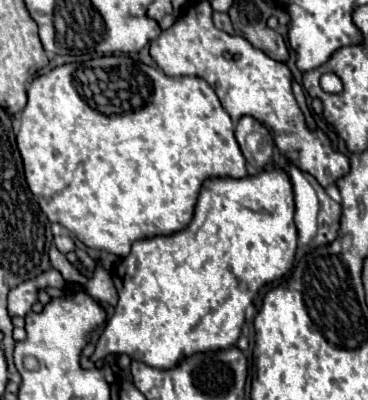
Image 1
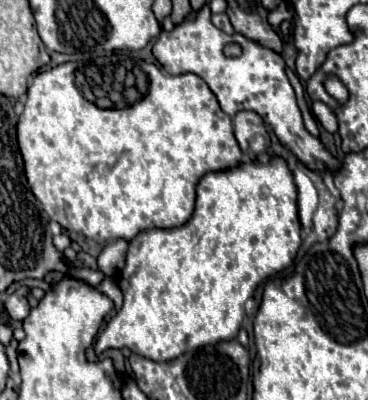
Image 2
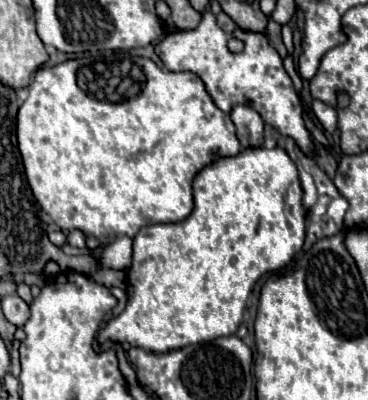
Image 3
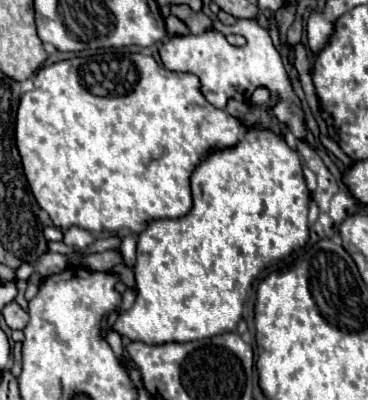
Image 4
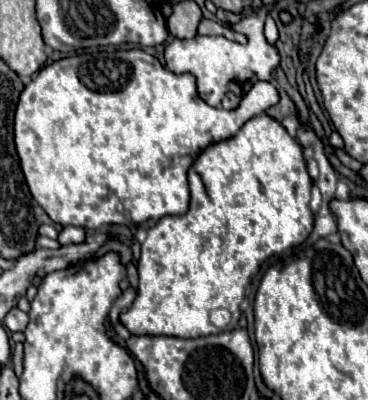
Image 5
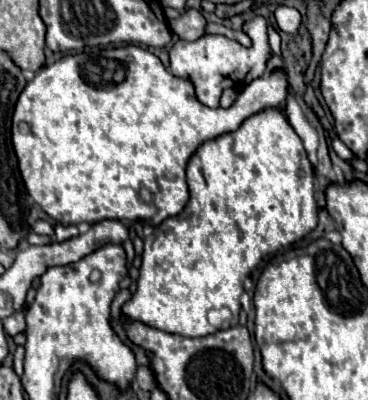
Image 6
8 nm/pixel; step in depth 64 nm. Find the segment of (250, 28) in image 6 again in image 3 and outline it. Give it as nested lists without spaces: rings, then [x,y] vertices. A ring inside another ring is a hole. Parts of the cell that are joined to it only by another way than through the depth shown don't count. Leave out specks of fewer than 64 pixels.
[[[204,10],[202,20],[194,30],[174,30],[174,32],[166,34],[156,44],[154,50],[170,72],[190,70],[190,72],[198,74],[204,80],[208,94],[212,96],[214,104],[220,110],[230,112],[236,104],[246,104],[246,106],[254,108],[264,118],[266,124],[274,126],[280,134],[290,136],[306,156],[316,154],[312,136],[306,130],[304,120],[302,120],[302,108],[300,108],[300,100],[294,92],[292,80],[282,66],[280,54],[270,46],[270,42],[264,34],[256,34],[256,32],[244,34],[239,28],[234,30],[234,34],[226,34],[216,24],[214,14],[210,10]],[[230,36],[244,40],[244,50],[240,54],[228,52],[227,44]]]

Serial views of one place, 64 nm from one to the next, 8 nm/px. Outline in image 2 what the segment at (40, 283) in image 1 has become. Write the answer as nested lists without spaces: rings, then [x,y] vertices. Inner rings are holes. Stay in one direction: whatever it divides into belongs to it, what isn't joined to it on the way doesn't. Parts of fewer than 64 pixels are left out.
[[[20,286],[14,294],[10,294],[8,298],[6,298],[6,302],[4,302],[4,308],[6,308],[6,312],[8,312],[8,316],[12,318],[12,320],[24,320],[26,316],[28,316],[28,312],[30,312],[30,306],[28,306],[28,286]]]

